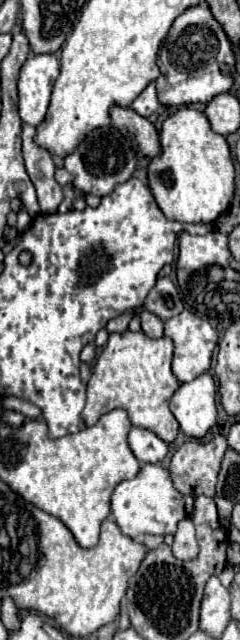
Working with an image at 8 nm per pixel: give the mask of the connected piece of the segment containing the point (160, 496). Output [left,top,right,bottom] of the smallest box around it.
[111,464,193,538]

